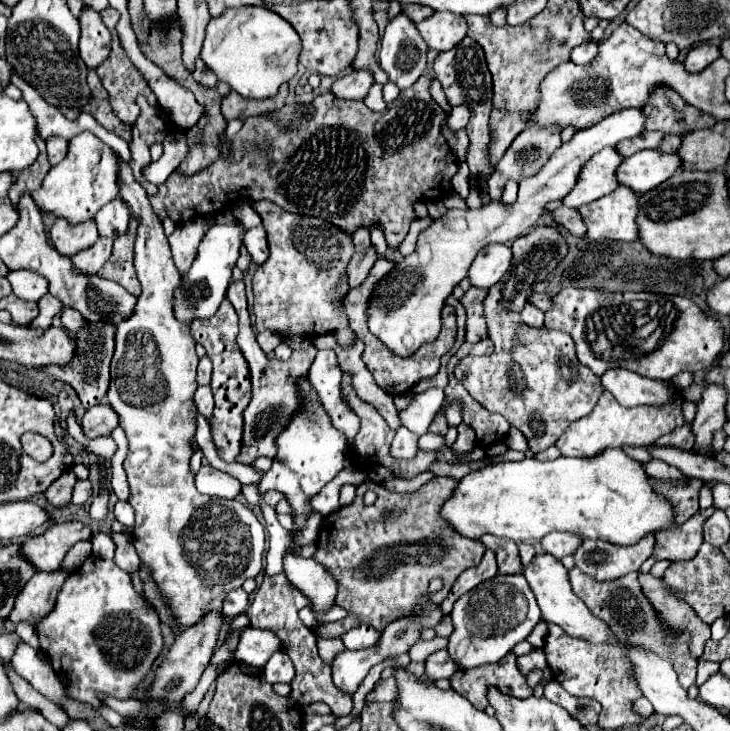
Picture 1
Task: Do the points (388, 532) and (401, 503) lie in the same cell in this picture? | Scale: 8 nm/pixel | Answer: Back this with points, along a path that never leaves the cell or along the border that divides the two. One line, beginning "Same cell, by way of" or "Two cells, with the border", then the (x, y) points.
Same cell, by way of (395, 518)

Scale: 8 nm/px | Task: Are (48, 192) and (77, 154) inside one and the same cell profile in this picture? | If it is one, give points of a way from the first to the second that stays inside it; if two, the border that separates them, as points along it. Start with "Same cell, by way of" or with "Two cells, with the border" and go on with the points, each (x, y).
Same cell, by way of (83, 171)

